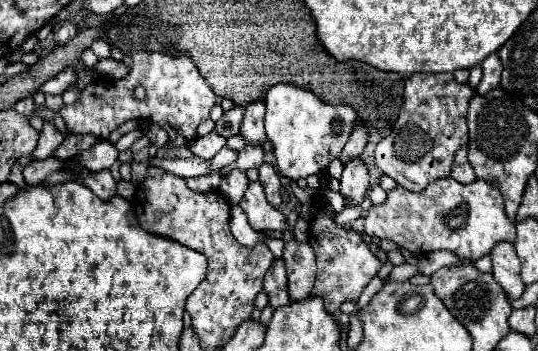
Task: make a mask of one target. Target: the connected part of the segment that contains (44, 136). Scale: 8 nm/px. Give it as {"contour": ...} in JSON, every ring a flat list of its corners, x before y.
{"contour":[[45,122,43,130,41,130,41,136,39,136,39,144,37,144,37,148,33,150,33,158,39,160,39,158,51,156,51,154,57,150,57,146,63,142,63,138,65,138,65,136,63,136,59,130,55,130,53,124]]}

